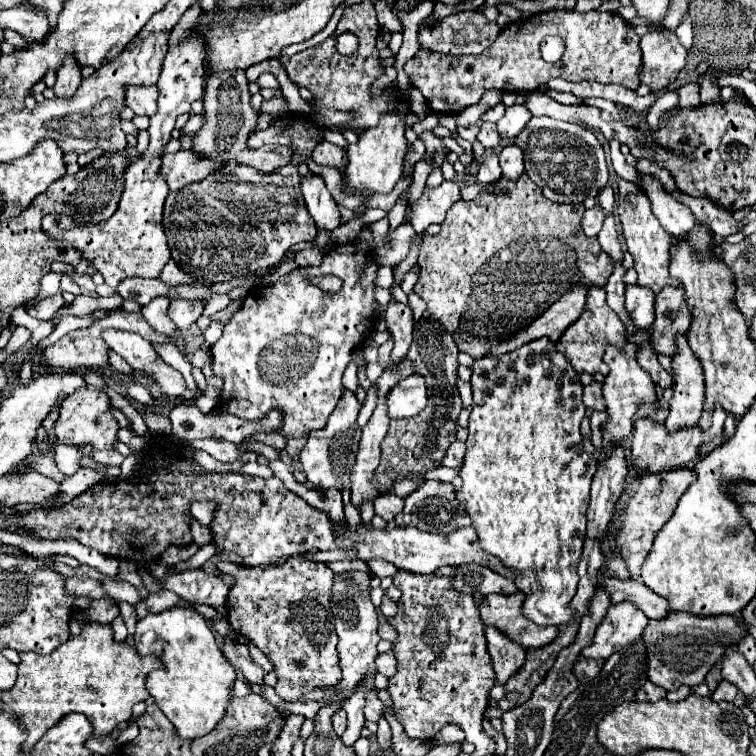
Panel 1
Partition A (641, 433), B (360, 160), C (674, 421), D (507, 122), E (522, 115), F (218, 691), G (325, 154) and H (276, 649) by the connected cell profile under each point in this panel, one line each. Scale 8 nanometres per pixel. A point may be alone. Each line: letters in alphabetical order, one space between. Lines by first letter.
A
B
C
D E
F
G
H

